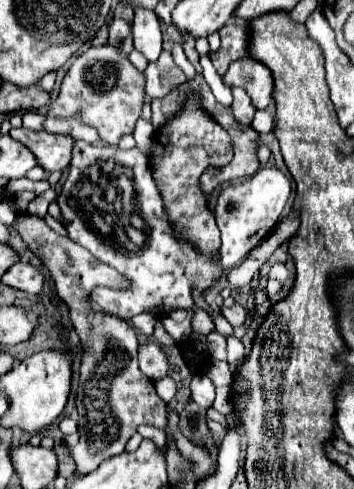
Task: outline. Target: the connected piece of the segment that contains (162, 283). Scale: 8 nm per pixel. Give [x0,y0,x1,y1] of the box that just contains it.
[57,140,219,320]

